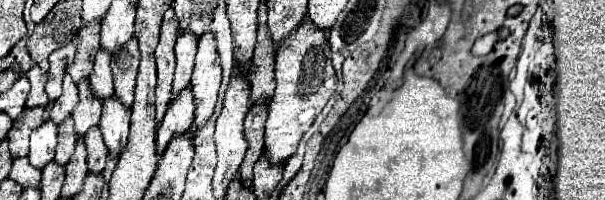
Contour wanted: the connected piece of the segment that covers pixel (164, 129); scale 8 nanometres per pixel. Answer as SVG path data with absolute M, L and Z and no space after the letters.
M188 86L184 92L174 96L174 100L166 110L166 116L156 132L158 150L164 152L168 142L176 134L184 134L186 130L190 130L192 122L194 122L194 96L190 96L190 86Z

